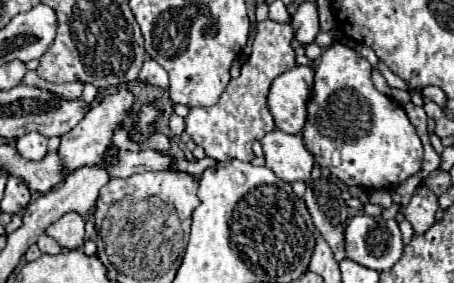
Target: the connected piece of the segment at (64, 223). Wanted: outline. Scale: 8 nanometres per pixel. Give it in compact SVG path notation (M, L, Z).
M66 213L46 229L46 235L54 237L60 247L78 249L84 243L84 219L78 213Z

